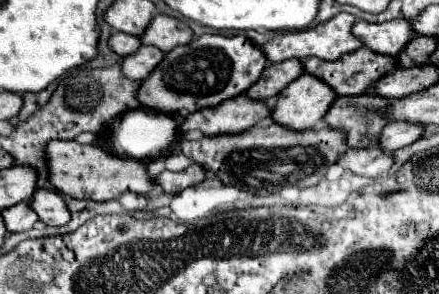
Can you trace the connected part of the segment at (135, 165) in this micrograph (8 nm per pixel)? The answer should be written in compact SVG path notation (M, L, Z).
M51 140L51 144L47 144L47 158L49 158L53 186L73 198L89 198L89 200L105 202L105 200L117 200L127 192L137 196L147 196L157 186L155 178L149 176L147 172L147 162L117 156L95 144L85 146L85 144L77 144L75 140L71 142Z

